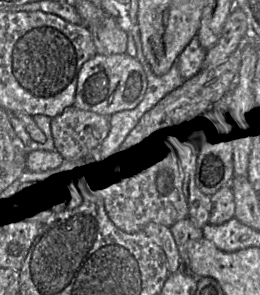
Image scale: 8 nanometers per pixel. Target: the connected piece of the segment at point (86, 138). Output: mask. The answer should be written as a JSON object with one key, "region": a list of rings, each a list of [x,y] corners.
{"region":[[[69,107],[51,118],[55,150],[64,159],[90,156],[110,130],[110,117]]]}

